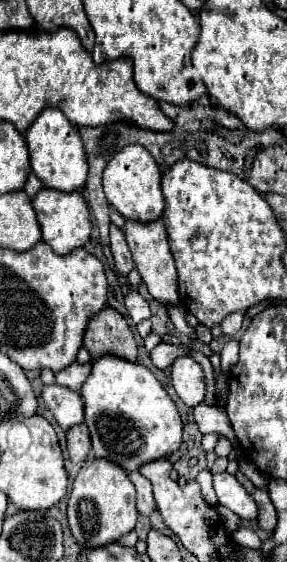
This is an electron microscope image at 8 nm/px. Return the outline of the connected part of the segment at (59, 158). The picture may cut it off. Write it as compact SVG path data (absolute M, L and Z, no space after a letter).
M44 109L36 121L24 133L28 153L30 153L30 169L44 183L44 187L56 191L80 191L88 177L88 163L84 157L84 147L78 135L78 129L68 123L64 113L56 109Z

